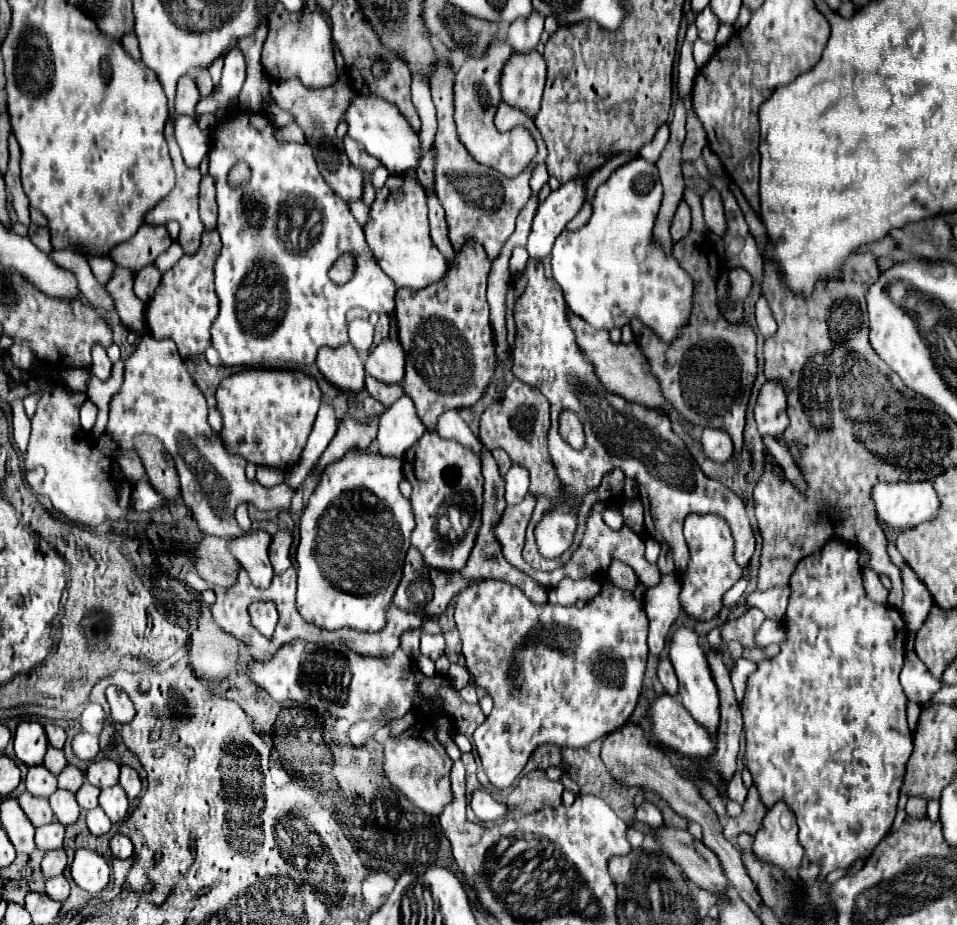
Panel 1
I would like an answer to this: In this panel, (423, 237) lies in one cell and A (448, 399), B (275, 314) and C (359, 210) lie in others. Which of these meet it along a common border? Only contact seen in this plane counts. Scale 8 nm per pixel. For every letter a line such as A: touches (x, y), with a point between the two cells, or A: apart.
A: touches (426, 285)
B: touches (376, 259)
C: touches (368, 216)

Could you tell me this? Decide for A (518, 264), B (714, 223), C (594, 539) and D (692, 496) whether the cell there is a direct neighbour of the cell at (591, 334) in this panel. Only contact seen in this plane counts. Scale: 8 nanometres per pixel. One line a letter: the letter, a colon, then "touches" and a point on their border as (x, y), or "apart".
A: apart
B: apart
C: apart
D: touches (621, 395)

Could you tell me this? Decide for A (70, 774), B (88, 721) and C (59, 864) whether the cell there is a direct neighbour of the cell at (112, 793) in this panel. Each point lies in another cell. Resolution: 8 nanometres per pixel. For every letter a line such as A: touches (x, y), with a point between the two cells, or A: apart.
A: apart
B: apart
C: apart

